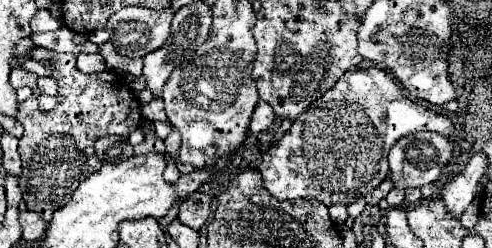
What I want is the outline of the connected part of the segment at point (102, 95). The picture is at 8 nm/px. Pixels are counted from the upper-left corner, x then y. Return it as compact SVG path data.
M34 48L32 58L54 60L52 78L58 82L56 96L60 96L60 100L50 112L42 112L34 98L20 102L16 120L24 126L24 134L18 146L22 156L22 174L18 180L28 210L48 220L54 210L72 198L72 192L84 178L100 170L102 162L94 154L94 140L108 134L122 136L122 130L134 132L140 128L142 114L140 102L132 90L128 92L128 84L124 84L126 80L118 72L104 70L84 74L78 70L74 54L58 54L48 48Z

